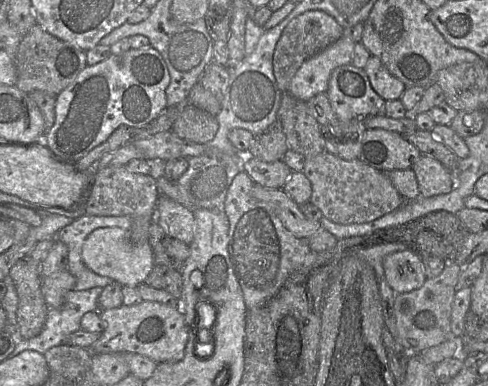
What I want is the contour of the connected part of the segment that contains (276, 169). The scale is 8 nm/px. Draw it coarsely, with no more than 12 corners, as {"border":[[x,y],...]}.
{"border":[[244,158],[242,170],[255,183],[283,189],[292,170],[283,160]]}

